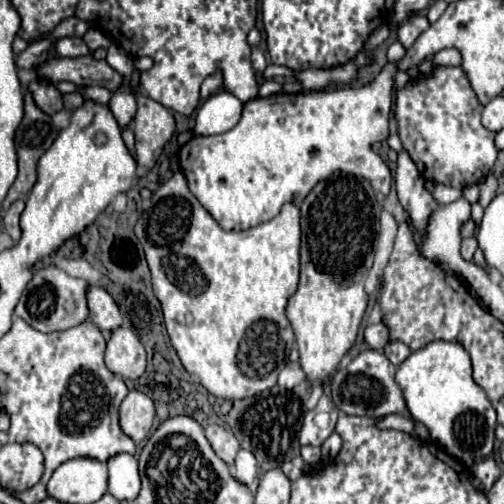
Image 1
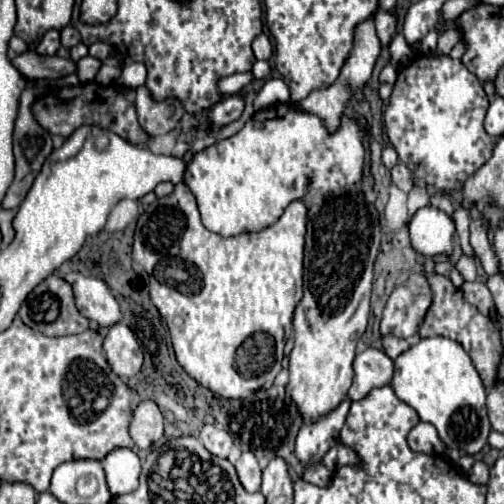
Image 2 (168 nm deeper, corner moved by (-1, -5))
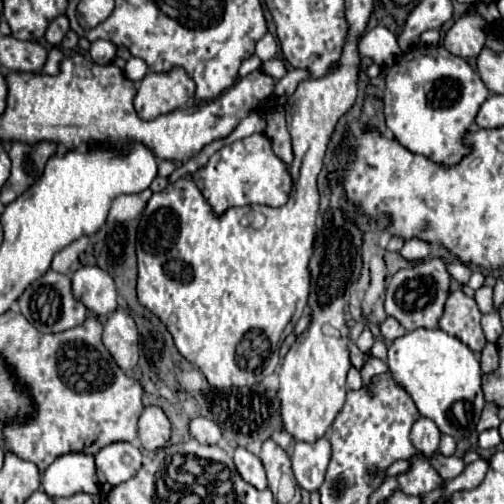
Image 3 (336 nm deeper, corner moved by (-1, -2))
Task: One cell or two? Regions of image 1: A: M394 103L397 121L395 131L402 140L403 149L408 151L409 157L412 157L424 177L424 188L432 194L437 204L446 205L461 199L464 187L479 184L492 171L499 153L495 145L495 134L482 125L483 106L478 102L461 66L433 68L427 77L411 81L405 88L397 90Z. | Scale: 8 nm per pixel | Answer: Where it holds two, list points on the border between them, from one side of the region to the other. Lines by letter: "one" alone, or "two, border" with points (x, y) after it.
A: two, border (425, 180), (429, 179), (451, 184), (462, 190)

